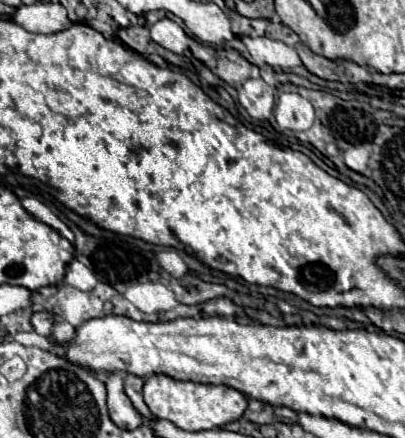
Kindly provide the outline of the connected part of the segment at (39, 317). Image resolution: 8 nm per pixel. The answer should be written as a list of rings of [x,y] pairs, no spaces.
[[[39,311],[39,313],[33,313],[31,323],[33,323],[35,333],[49,337],[49,335],[51,335],[51,327],[53,327],[53,323],[55,323],[55,319],[53,319],[53,315],[51,315],[49,311]]]

